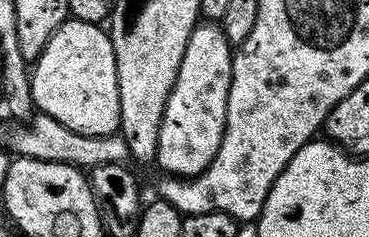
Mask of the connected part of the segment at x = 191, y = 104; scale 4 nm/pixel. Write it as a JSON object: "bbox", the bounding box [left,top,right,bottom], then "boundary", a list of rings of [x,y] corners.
{"bbox":[156,21,232,177],"boundary":[[[214,21],[199,22],[188,41],[188,49],[184,49],[184,61],[180,61],[180,73],[176,73],[176,85],[172,85],[168,105],[164,109],[164,121],[160,125],[156,163],[163,167],[163,172],[179,177],[198,175],[216,157],[226,128],[228,89],[232,77],[231,58],[232,45],[224,37],[221,26]]]}

